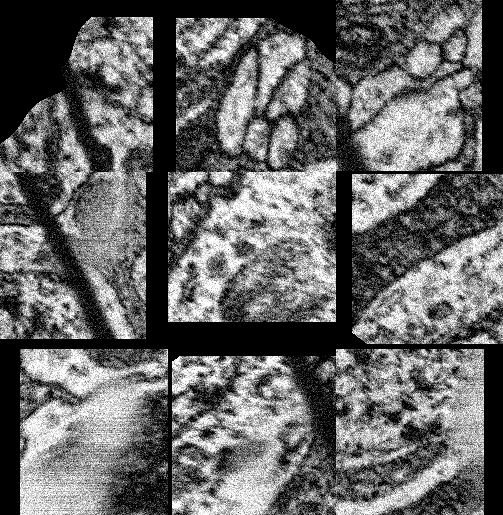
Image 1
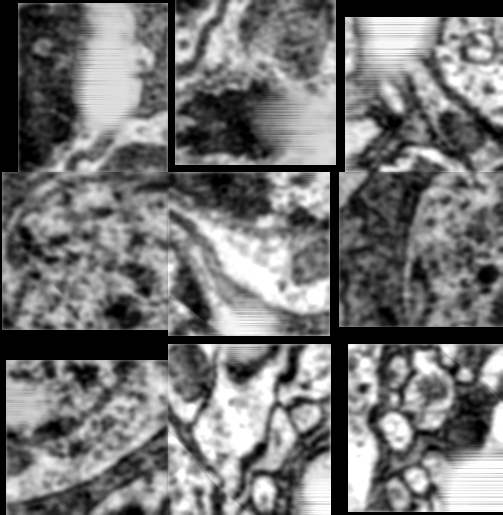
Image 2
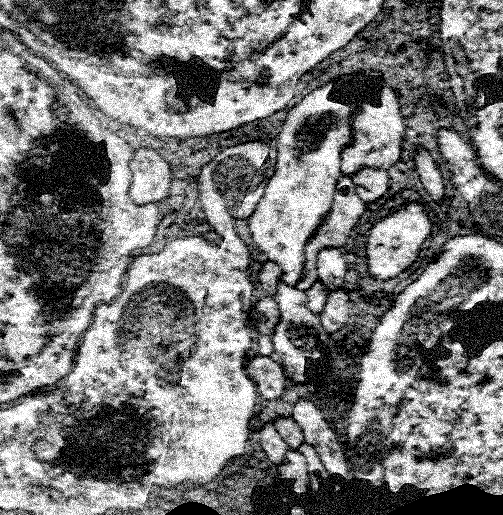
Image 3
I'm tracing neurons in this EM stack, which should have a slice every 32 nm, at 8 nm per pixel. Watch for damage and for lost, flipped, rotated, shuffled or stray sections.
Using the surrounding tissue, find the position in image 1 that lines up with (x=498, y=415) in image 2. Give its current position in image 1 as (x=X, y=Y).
(x=451, y=470)

